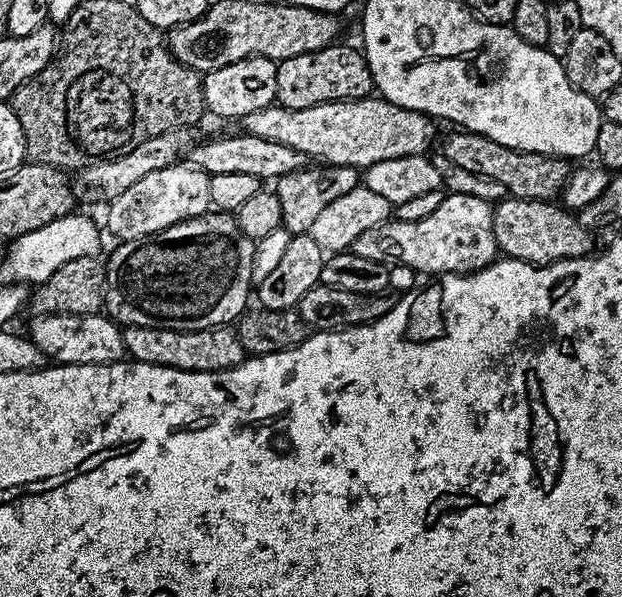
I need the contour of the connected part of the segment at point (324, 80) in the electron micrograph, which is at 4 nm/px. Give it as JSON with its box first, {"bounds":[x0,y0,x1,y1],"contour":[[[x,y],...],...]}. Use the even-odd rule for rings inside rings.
{"bounds":[273,43,374,109],"contour":[[[335,43],[277,62],[273,70],[276,75],[277,104],[285,109],[303,109],[329,101],[359,101],[362,97],[371,96],[374,81],[370,78],[370,68],[365,56],[357,48],[354,49]]]}

